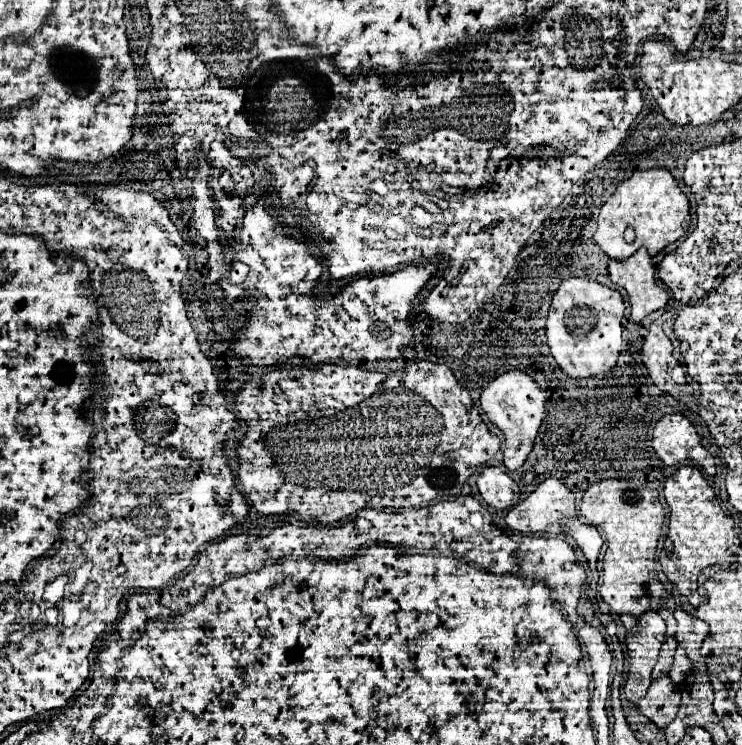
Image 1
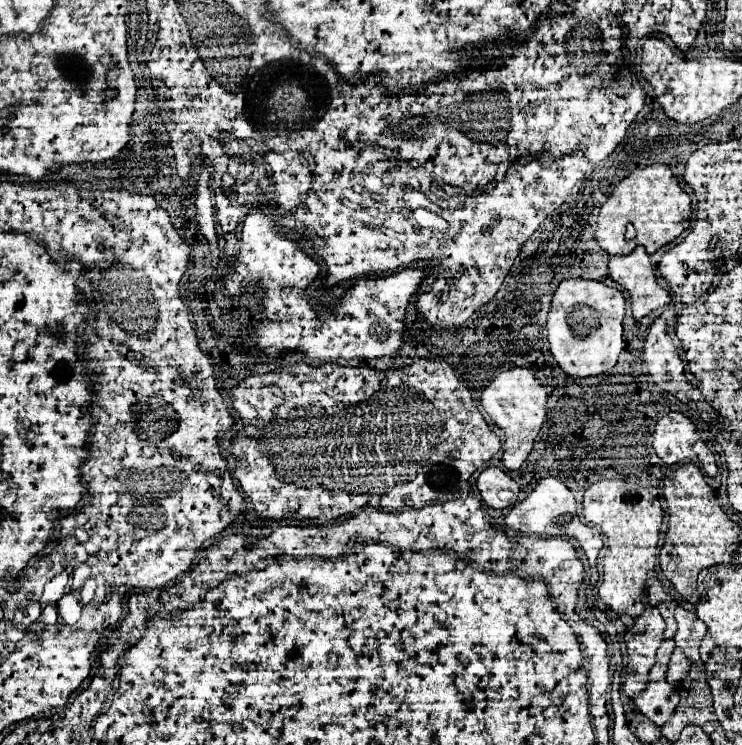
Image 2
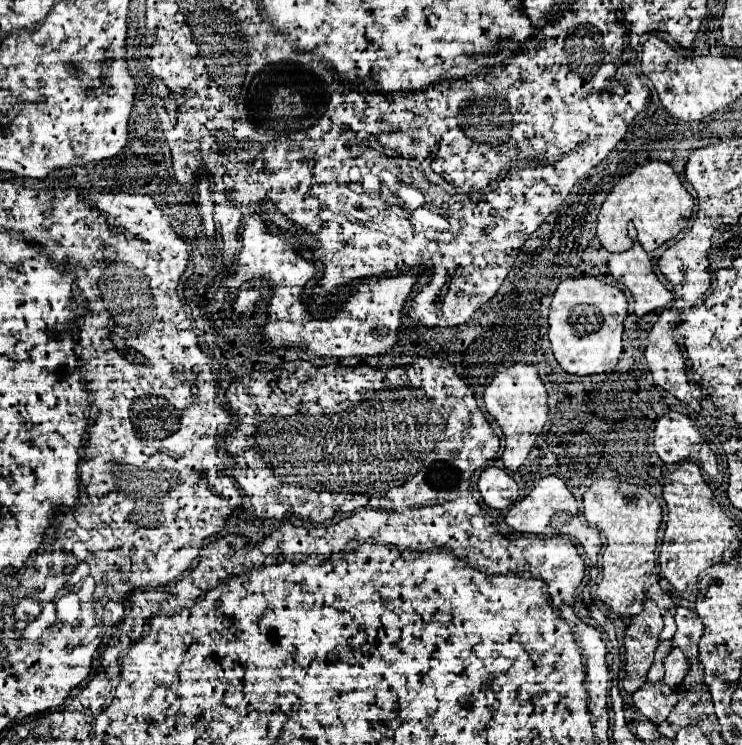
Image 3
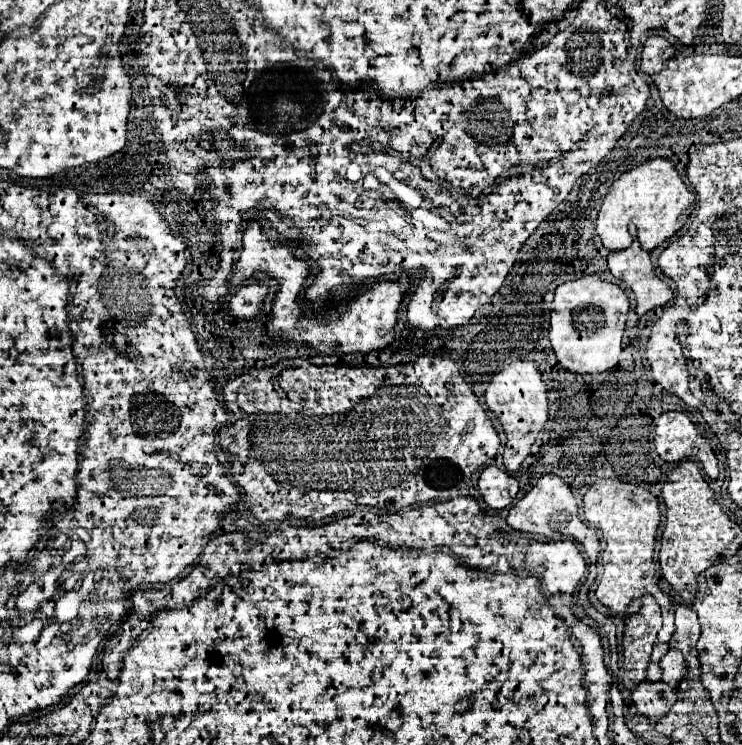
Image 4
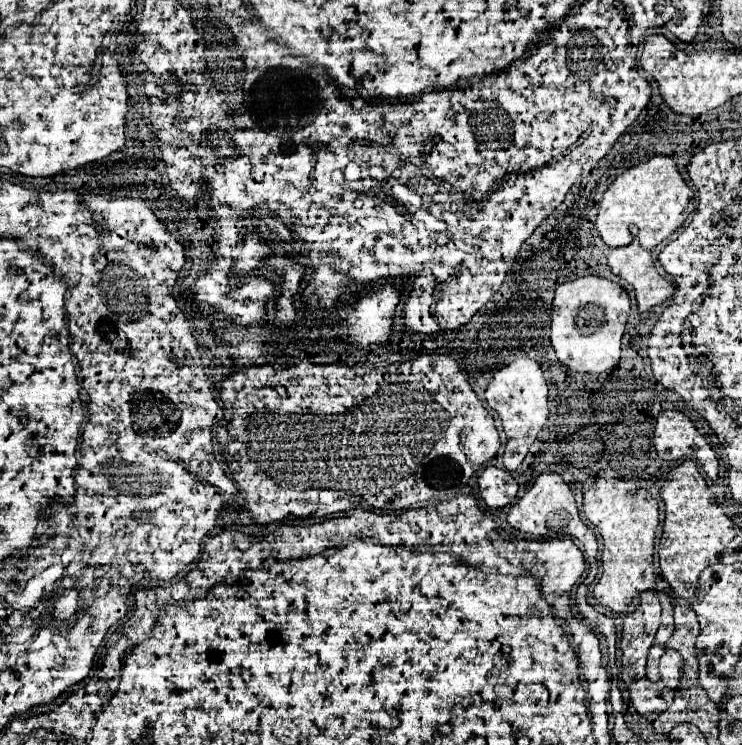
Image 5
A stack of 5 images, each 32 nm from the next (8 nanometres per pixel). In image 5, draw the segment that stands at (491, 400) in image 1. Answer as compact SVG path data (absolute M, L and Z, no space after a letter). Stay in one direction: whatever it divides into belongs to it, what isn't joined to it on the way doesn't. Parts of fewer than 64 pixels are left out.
M520 360L516 364L504 366L494 374L484 396L486 404L498 412L508 438L504 446L504 466L506 470L516 470L548 420L548 386L542 376L540 364L534 360Z

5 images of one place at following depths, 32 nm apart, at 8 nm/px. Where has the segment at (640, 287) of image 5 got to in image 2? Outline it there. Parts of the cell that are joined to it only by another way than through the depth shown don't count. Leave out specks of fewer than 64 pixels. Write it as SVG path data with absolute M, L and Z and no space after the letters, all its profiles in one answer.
M636 248L636 252L628 256L612 256L608 268L610 278L628 290L634 320L640 320L670 302L670 294L658 284L650 256L644 248Z

